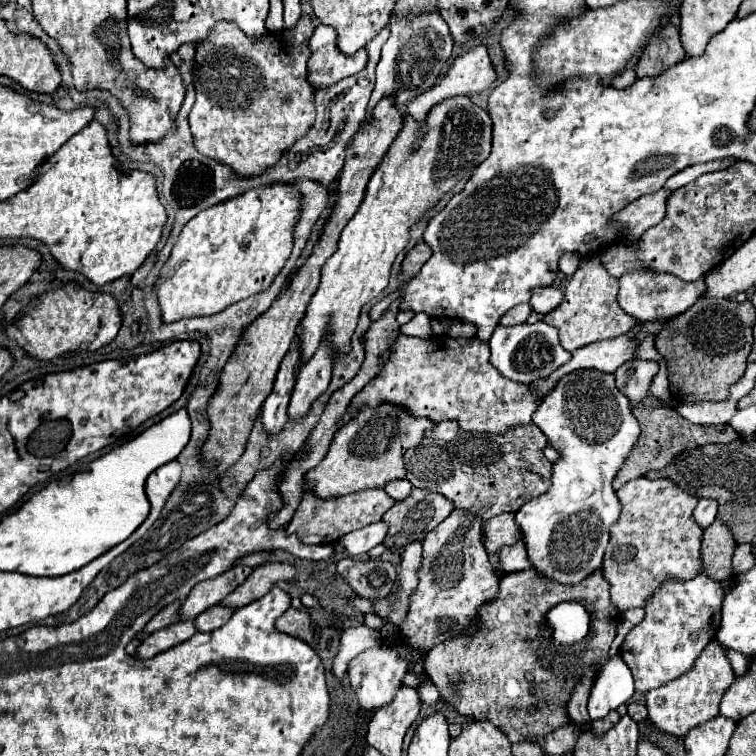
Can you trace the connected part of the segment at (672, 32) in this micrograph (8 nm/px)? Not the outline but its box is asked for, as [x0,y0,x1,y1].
[637,23,685,77]

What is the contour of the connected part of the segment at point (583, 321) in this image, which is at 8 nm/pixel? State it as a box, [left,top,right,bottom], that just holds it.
[541,257,637,351]

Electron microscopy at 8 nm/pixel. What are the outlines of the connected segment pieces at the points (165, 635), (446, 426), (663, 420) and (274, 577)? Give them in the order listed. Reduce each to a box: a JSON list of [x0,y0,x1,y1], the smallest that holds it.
[[135,621,195,659],[425,421,459,441],[613,405,739,491],[223,563,295,607]]

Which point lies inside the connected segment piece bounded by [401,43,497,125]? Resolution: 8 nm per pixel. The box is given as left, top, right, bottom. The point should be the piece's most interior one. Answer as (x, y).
(472, 72)

